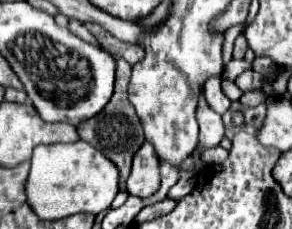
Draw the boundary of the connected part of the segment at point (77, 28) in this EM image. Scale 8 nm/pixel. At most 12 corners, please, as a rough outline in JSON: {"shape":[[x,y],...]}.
{"shape":[[70,19],[68,29],[88,43],[96,43],[80,21]]}

